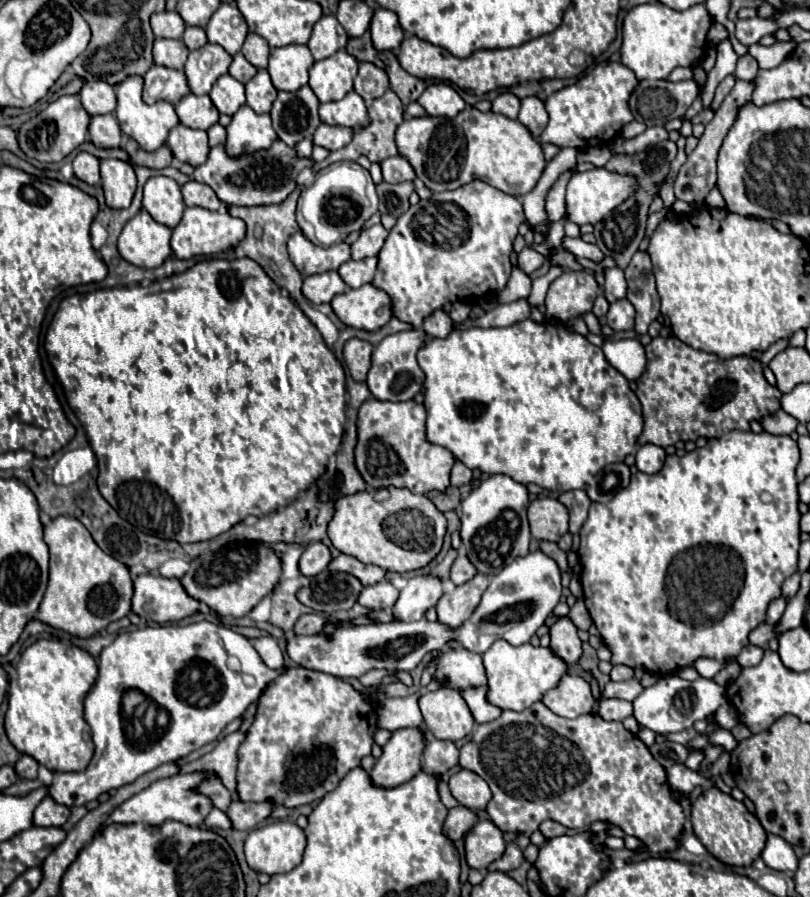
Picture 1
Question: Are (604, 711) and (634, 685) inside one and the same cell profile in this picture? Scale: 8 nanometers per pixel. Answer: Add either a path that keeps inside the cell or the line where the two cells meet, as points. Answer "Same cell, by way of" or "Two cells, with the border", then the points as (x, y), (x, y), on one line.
Two cells, with the border (601, 701), (610, 698), (619, 698), (620, 700), (625, 700), (626, 702), (632, 703)

